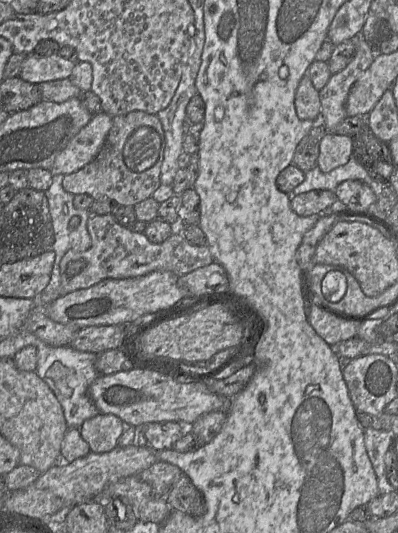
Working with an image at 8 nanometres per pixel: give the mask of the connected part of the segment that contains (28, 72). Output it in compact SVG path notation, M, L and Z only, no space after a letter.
M58 54L47 57L27 55L21 64L19 77L32 84L69 78L75 64Z

